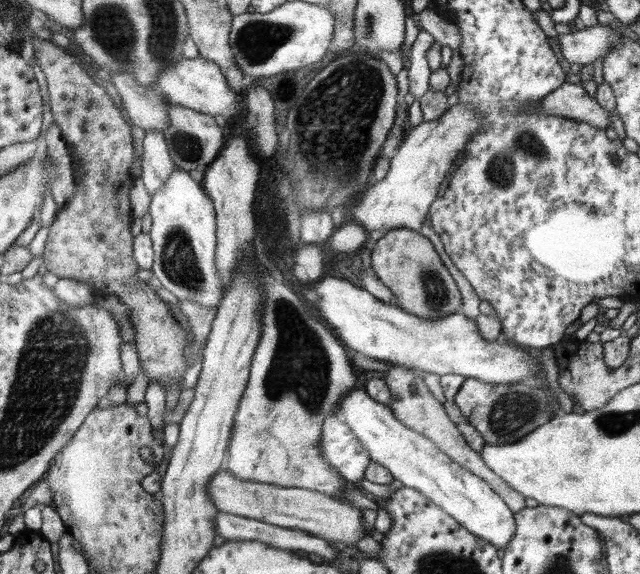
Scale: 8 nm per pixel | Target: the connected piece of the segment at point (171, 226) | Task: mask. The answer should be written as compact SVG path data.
M173 170L171 177L152 196L149 215L152 217L151 230L148 233L154 249L154 264L150 269L167 291L171 291L178 301L194 301L203 307L216 307L222 300L220 285L222 281L216 268L216 211L211 198L199 182L189 176L185 170Z

